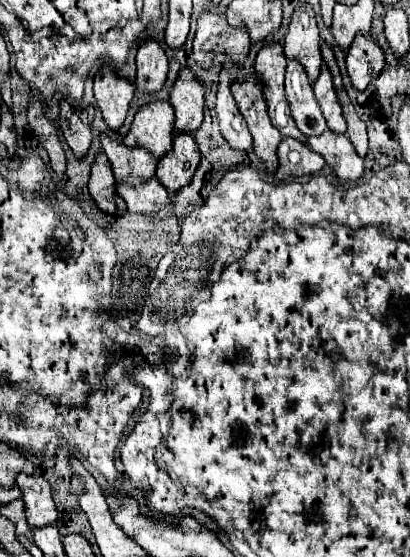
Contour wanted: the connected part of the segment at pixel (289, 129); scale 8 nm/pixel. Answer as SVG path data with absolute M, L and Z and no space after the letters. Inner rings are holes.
M286 113L286 117L284 119L288 119L288 123L280 129L280 133L282 133L282 137L294 137L294 139L298 139L298 141L302 141L302 143L306 143L308 139L300 133L300 129L294 125L294 119L292 119L292 115L290 113Z

